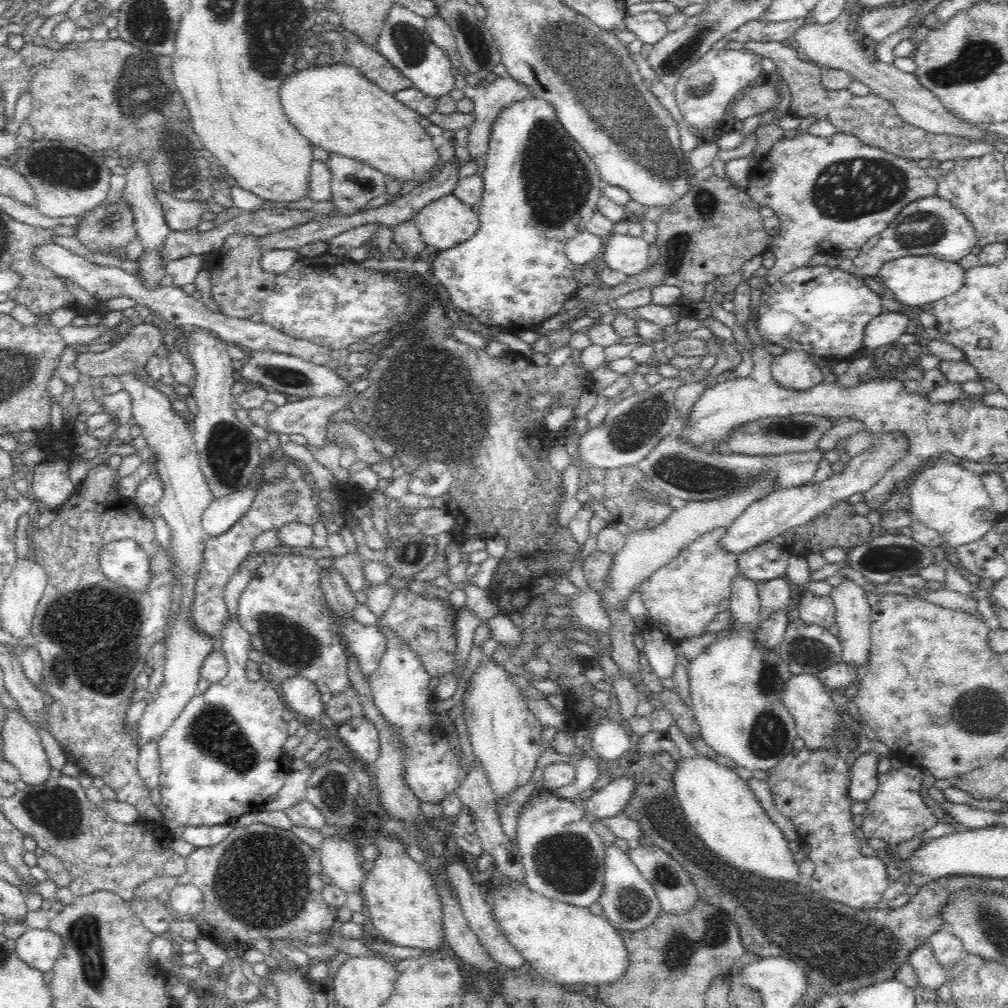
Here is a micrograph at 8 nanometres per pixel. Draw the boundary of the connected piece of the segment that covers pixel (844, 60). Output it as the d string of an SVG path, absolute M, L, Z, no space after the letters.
M844 9L833 23L819 25L805 22L800 28L794 30L791 42L797 50L802 50L802 54L806 56L808 62L821 68L840 70L850 75L852 80L857 80L868 86L870 93L892 104L898 117L905 124L942 136L954 135L987 142L984 135L985 132L989 132L989 128L983 131L981 126L968 124L955 118L952 113L944 109L944 105L934 96L934 93L920 84L914 73L903 72L894 67L892 63L870 62L864 53L864 47L855 41L853 35L848 31L848 25L851 22L850 12Z

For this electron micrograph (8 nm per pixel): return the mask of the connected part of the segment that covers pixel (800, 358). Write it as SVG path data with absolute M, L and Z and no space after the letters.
M788 349L784 354L773 357L771 375L778 385L798 392L814 388L824 380L810 355L798 349Z

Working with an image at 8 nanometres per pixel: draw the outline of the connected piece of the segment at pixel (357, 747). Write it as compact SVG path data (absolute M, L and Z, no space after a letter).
M366 715L350 716L337 730L356 760L374 764L380 756L380 731Z

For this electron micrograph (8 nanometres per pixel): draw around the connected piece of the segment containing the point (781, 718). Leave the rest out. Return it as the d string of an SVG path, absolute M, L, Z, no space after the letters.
M738 570L736 576L732 578L730 590L729 612L734 617L734 624L731 628L734 627L740 631L740 634L718 640L704 654L700 654L696 660L690 662L690 668L688 668L692 696L690 707L696 717L696 722L700 725L700 733L702 733L704 742L714 752L732 760L740 768L747 768L752 773L756 770L768 772L780 764L784 756L794 751L794 741L799 738L793 715L782 703L784 686L793 675L778 651L769 654L765 650L759 650L755 644L755 633L763 619L757 582L746 578Z

